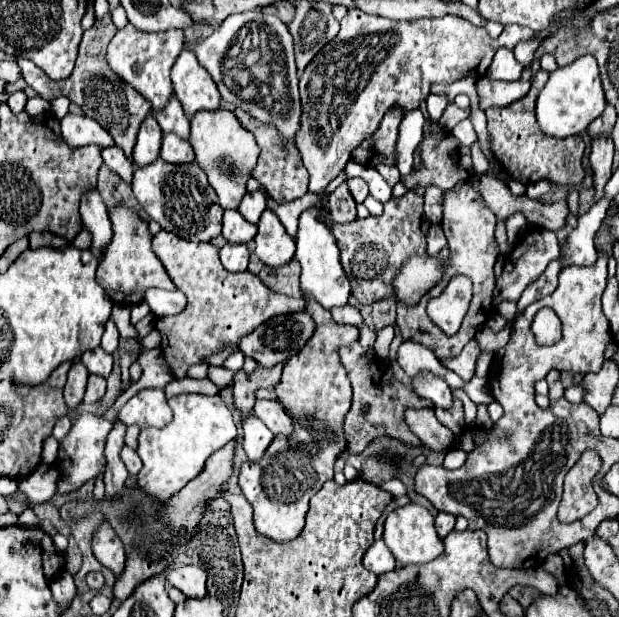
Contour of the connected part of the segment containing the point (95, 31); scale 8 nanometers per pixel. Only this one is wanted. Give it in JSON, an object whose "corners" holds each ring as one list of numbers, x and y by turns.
{"corners":[[104,16,104,18,96,20,96,24,82,34,76,66,74,66,72,74,66,80,52,80,52,78,48,78,34,62,30,62,26,58,16,58,16,64,20,66,22,78,26,80,26,84,32,86,44,100,50,102,52,98,68,96,74,104,78,104,84,110,86,116,94,118,106,132,110,132,110,136,114,138,116,146,122,148,124,154,132,160,132,150,134,150,134,144,136,144,136,134,138,134,140,122,150,112,150,102,144,100,126,82,122,82,116,74,112,74,112,70,108,70,108,64,106,64,106,46,112,40,114,34,116,34,116,28,114,28,110,16]]}

